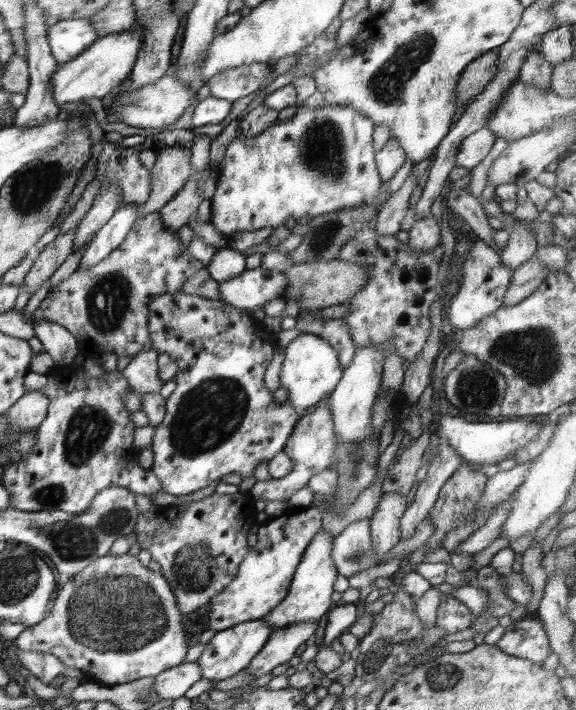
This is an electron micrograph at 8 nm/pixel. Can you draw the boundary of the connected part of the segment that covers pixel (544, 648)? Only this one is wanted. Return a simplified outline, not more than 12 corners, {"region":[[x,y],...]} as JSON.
{"region":[[528,613],[512,620],[496,645],[536,664],[552,651],[543,622]]}

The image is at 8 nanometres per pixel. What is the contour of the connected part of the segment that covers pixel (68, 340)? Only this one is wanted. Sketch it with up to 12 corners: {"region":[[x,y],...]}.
{"region":[[50,321],[33,323],[34,337],[58,367],[78,357],[76,338]]}

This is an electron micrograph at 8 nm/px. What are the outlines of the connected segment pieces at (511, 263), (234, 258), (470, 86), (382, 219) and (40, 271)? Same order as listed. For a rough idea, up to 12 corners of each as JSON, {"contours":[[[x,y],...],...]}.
{"contours":[[[527,221],[515,222],[500,262],[511,273],[535,256]],[[230,246],[217,248],[207,265],[218,283],[246,271],[245,256]],[[498,49],[474,59],[456,83],[457,102],[468,105],[491,82]],[[411,172],[375,216],[379,235],[396,235],[410,213],[412,190],[423,181]],[[75,229],[44,247],[20,288],[30,296],[73,253]]]}

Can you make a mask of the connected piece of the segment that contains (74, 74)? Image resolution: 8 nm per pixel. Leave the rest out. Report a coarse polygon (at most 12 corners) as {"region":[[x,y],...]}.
{"region":[[143,30],[99,36],[56,66],[57,105],[100,98],[124,83]]}

